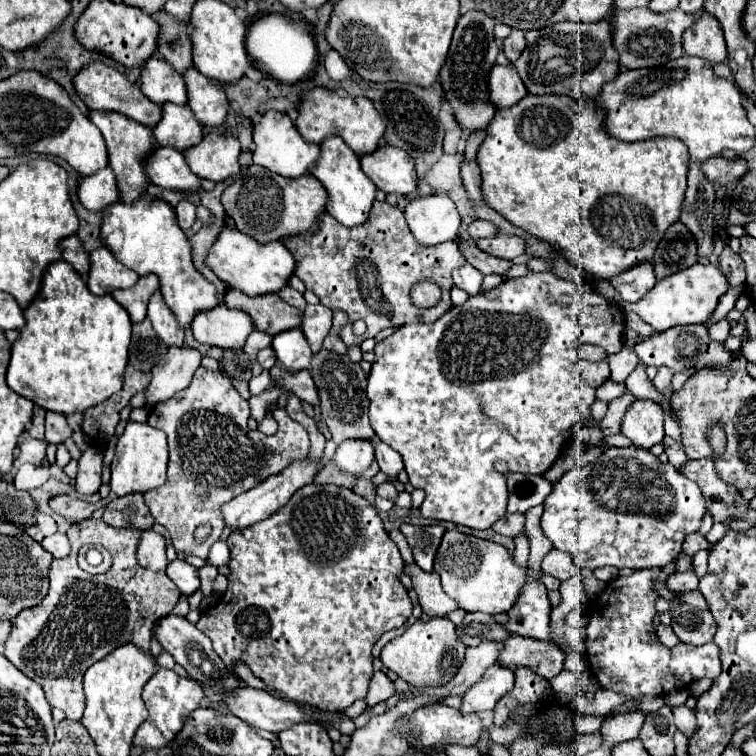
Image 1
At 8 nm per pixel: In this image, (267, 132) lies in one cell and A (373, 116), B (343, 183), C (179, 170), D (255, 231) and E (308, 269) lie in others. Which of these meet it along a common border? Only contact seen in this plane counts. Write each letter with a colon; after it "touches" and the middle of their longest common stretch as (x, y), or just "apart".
A: touches (304, 137)
B: touches (317, 159)
C: apart
D: touches (280, 174)
E: apart

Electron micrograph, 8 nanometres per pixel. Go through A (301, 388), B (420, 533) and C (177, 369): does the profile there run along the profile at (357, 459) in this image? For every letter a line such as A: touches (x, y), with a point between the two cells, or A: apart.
A: apart
B: apart
C: apart

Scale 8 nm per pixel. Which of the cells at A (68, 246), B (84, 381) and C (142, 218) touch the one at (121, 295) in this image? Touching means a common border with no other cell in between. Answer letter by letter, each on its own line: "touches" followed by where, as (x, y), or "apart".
A: apart
B: touches (122, 307)
C: touches (153, 274)

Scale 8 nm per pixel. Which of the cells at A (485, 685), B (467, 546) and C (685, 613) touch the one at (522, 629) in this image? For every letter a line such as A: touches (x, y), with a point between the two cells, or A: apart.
A: apart
B: touches (519, 595)
C: apart

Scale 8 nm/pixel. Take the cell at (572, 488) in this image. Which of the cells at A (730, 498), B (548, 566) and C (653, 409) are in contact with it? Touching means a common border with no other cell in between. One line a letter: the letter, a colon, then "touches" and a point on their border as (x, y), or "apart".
A: touches (696, 487)
B: touches (571, 556)
C: touches (641, 447)

